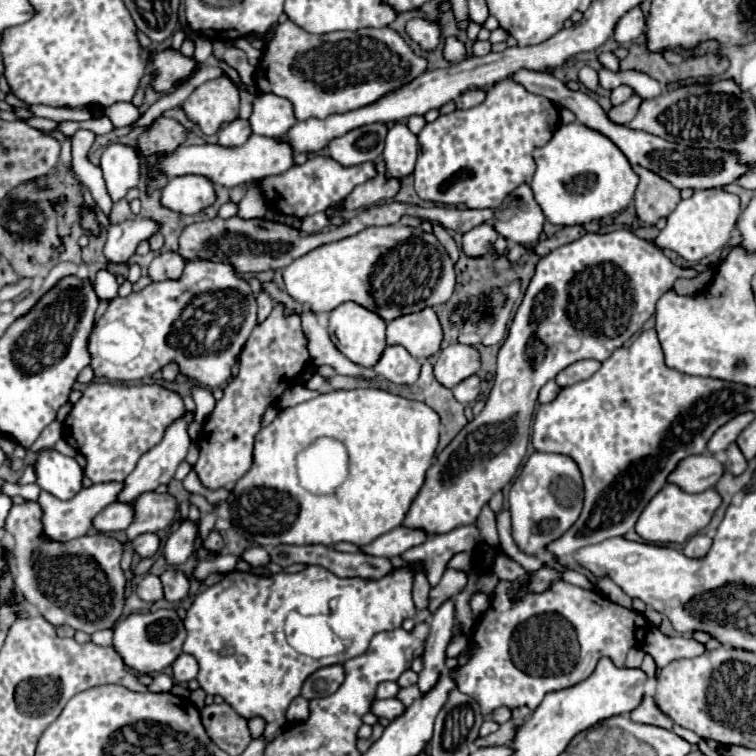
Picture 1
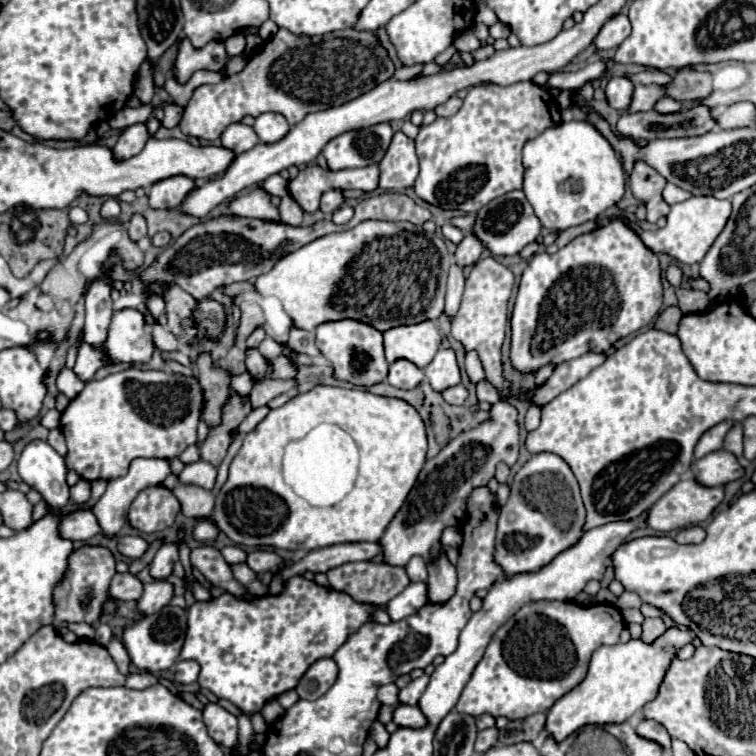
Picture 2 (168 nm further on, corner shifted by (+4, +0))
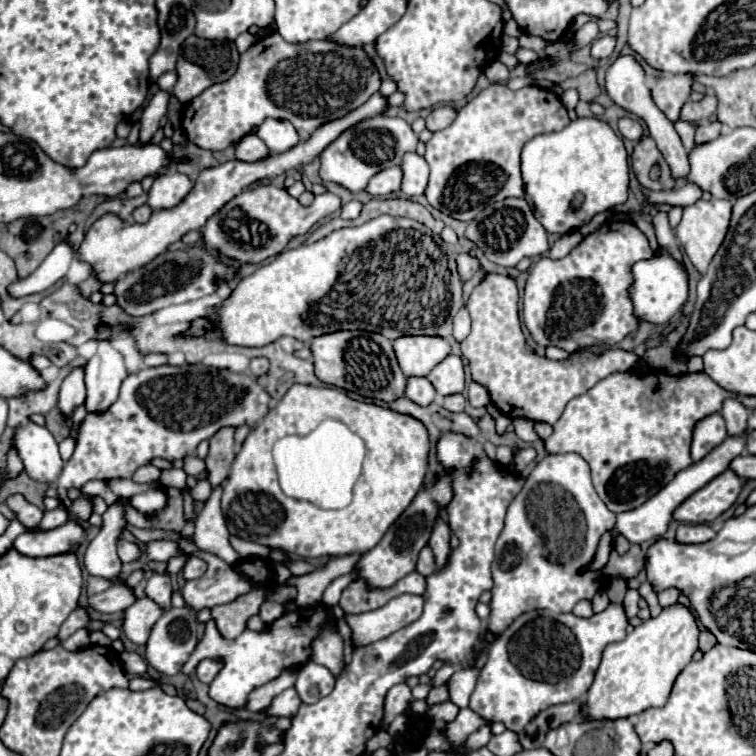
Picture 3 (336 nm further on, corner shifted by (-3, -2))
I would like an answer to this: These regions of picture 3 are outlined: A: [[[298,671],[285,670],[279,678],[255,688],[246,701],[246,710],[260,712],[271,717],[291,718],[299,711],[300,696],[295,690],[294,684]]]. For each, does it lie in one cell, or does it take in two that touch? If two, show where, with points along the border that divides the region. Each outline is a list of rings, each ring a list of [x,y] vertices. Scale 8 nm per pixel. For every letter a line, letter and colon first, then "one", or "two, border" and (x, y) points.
A: two, border (293, 687), (287, 687), (282, 691), (272, 701), (265, 713)

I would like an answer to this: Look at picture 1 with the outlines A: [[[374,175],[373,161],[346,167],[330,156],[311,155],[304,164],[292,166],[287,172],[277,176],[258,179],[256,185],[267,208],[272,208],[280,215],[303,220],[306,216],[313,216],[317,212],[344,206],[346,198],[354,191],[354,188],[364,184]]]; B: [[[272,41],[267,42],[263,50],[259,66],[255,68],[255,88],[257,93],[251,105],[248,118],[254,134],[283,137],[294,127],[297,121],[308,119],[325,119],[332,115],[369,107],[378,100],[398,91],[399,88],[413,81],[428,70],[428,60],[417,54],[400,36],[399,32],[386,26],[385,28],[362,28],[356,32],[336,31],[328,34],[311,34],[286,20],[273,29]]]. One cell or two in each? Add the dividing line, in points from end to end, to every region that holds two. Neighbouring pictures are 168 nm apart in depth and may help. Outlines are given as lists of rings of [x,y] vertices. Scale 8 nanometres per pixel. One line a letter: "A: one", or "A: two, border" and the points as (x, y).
A: one
B: two, border (257, 91), (271, 91), (285, 97), (291, 103), (293, 114), (297, 120)

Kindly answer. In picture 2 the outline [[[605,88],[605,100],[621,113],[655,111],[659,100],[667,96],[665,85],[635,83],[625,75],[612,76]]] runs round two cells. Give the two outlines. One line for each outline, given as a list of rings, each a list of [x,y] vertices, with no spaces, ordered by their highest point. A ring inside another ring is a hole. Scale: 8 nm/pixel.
[[[612,76],[605,87],[605,100],[610,107],[619,110],[621,113],[628,111],[632,105],[635,82],[627,76]]]
[[[635,83],[632,105],[628,113],[655,111],[659,100],[667,96],[665,85]]]

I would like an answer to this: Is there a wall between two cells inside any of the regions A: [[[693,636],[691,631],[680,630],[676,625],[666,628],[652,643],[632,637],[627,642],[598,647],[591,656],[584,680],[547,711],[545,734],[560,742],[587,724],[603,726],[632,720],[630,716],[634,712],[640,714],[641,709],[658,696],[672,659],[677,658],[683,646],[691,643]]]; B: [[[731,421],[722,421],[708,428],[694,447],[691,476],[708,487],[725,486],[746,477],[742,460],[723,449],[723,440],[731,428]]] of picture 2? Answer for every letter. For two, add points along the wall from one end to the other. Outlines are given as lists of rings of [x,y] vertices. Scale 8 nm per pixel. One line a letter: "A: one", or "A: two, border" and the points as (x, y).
A: one
B: two, border (722, 449), (718, 448), (698, 459), (694, 459)

